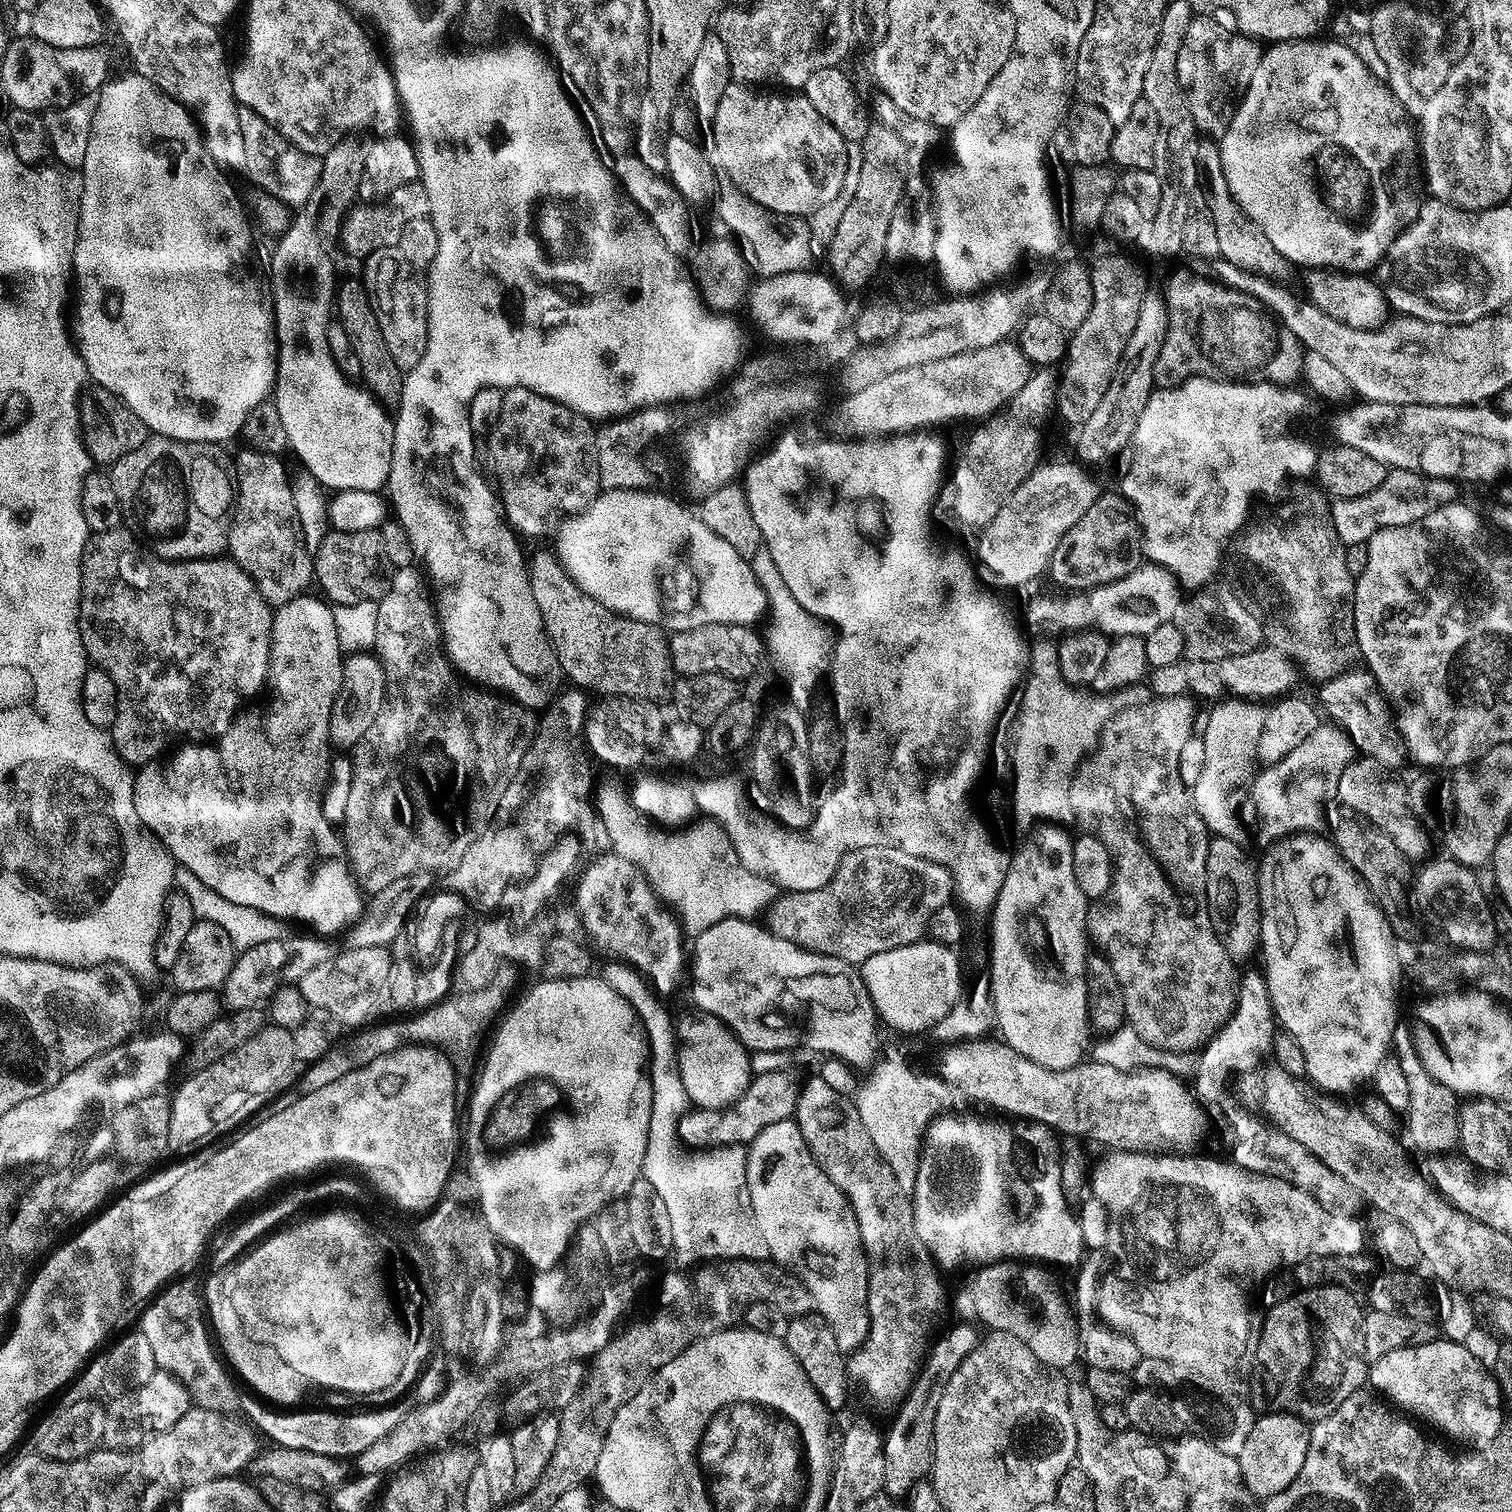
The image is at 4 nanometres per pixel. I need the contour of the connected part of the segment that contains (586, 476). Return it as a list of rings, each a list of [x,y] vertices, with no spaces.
[[[509,388],[505,391],[504,413],[492,435],[487,437],[486,444],[489,454],[492,455],[492,468],[496,471],[497,480],[495,483],[504,505],[504,514],[508,517],[508,523],[521,537],[544,536],[565,518],[583,512],[595,502],[602,491],[596,433],[593,421],[557,400],[546,398],[528,388]]]

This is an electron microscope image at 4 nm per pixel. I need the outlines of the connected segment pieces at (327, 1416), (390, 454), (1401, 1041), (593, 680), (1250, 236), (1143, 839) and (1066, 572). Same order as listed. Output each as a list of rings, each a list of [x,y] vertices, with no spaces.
[[[248,1394],[241,1395],[239,1411],[245,1412],[243,1415],[265,1437],[268,1435],[273,1445],[341,1458],[356,1458],[368,1447],[374,1446],[374,1442],[386,1438],[396,1428],[396,1420],[402,1422],[406,1413],[400,1406],[362,1410],[364,1412],[356,1412],[353,1416],[339,1416],[336,1412],[275,1412]]]
[[[351,139],[343,140],[321,159],[320,199],[322,198],[324,206],[318,214],[314,228],[310,232],[304,232],[302,227],[294,226],[282,232],[269,257],[272,278],[270,306],[277,345],[276,383],[273,385],[272,401],[280,415],[291,451],[294,450],[304,462],[303,469],[309,471],[323,489],[332,492],[346,489],[377,492],[383,489],[383,485],[387,485],[391,477],[392,462],[395,459],[395,421],[391,415],[388,416],[389,411],[373,393],[342,374],[330,353],[328,336],[334,314],[335,291],[338,287],[334,250],[339,238],[341,241],[344,220],[348,214],[351,215],[352,206],[366,178],[366,150],[352,143]]]
[[[1404,1022],[1397,1023],[1393,1036],[1393,1051],[1402,1073],[1404,1073],[1409,1087],[1410,1106],[1406,1113],[1408,1126],[1401,1135],[1401,1145],[1409,1151],[1418,1148],[1426,1153],[1426,1156],[1442,1156],[1451,1153],[1458,1145],[1457,1114],[1458,1098],[1448,1087],[1438,1082],[1429,1071],[1426,1070],[1420,1055],[1417,1054],[1416,1041],[1413,1029]]]
[[[555,551],[531,553],[528,565],[528,581],[530,591],[534,594],[534,602],[538,602],[538,614],[542,614],[544,631],[552,641],[552,649],[556,651],[556,660],[560,663],[561,673],[573,680],[577,689],[585,693],[601,692],[604,696],[620,696],[616,698],[631,698],[646,700],[660,698],[668,692],[668,683],[674,680],[672,667],[672,652],[668,649],[669,637],[665,629],[657,628],[655,624],[647,624],[641,620],[633,620],[631,616],[619,616],[611,612],[602,602],[586,594],[576,584],[575,578],[560,562]]]
[[[1215,139],[1200,140],[1196,166],[1206,206],[1209,207],[1215,233],[1218,234],[1219,259],[1238,266],[1243,272],[1254,272],[1257,276],[1267,276],[1269,280],[1279,281],[1284,278],[1280,276],[1287,274],[1290,263],[1282,254],[1278,254],[1278,250],[1274,250],[1274,242],[1270,242],[1270,238],[1266,238],[1266,230],[1262,230],[1262,226],[1258,226],[1258,222],[1250,219],[1242,210],[1242,206],[1238,206],[1226,180],[1223,156],[1220,153],[1219,143]]]
[[[1168,696],[1165,700],[1156,700],[1153,704],[1132,708],[1129,712],[1122,713],[1120,717],[1117,715],[1110,724],[1110,732],[1112,728],[1113,736],[1109,738],[1108,745],[1104,748],[1103,757],[1097,762],[1093,772],[1086,773],[1084,777],[1081,775],[1073,785],[1069,803],[1074,813],[1075,823],[1080,823],[1084,827],[1082,829],[1087,830],[1103,844],[1107,844],[1114,857],[1112,889],[1105,899],[1095,901],[1089,909],[1088,932],[1091,943],[1095,947],[1097,944],[1102,951],[1109,955],[1108,960],[1116,974],[1117,981],[1115,980],[1115,983],[1124,995],[1124,1014],[1127,1023],[1137,1030],[1141,1038],[1152,1049],[1181,1054],[1189,1054],[1188,1052],[1194,1051],[1195,1048],[1203,1049],[1207,1045],[1208,1041],[1216,1035],[1216,1031],[1232,1015],[1232,1009],[1236,1007],[1236,993],[1238,991],[1237,961],[1232,960],[1230,954],[1226,954],[1226,946],[1222,946],[1222,942],[1216,936],[1216,931],[1212,925],[1212,915],[1208,909],[1206,854],[1208,853],[1210,831],[1204,824],[1202,817],[1197,814],[1189,785],[1182,782],[1182,774],[1180,773],[1182,749],[1185,748],[1186,742],[1193,735],[1192,722],[1197,709],[1197,705],[1192,705],[1192,700],[1188,696]]]
[[[1097,495],[1096,501],[1070,526],[1066,538],[1054,550],[1050,565],[1050,577],[1060,588],[1069,588],[1072,594],[1083,594],[1089,588],[1097,588],[1115,580],[1126,578],[1142,564],[1142,537],[1140,526],[1129,515],[1130,505],[1123,496]]]

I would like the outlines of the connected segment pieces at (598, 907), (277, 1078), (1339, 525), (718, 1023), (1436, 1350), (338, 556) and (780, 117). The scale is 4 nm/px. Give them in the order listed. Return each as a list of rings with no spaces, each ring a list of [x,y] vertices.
[[[615,854],[607,855],[598,857],[584,873],[579,873],[581,876],[580,885],[576,888],[576,912],[580,915],[580,924],[584,927],[585,934],[592,939],[591,947],[597,953],[600,951],[602,955],[608,956],[604,958],[611,958],[636,969],[661,997],[667,998],[666,996],[686,980],[686,950],[684,954],[681,921],[664,909],[664,904],[660,901],[663,899],[639,865]]]
[[[267,1026],[246,1045],[226,1054],[221,1060],[205,1063],[189,1080],[184,1080],[171,1097],[169,1153],[177,1157],[190,1157],[205,1146],[216,1142],[231,1128],[239,1129],[247,1116],[255,1117],[267,1100],[283,1093],[281,1081],[296,1061],[292,1033]]]
[[[1393,468],[1388,471],[1378,490],[1370,490],[1370,494],[1357,500],[1332,500],[1330,528],[1341,545],[1364,546],[1371,536],[1384,528],[1410,526],[1410,522],[1418,522],[1418,518],[1426,518],[1426,514],[1430,514],[1435,508],[1453,503],[1457,499],[1456,488],[1458,484],[1455,480],[1443,480],[1433,476],[1423,476],[1420,472]]]
[[[700,1014],[697,1017],[697,1020],[689,1022],[688,1029],[682,1032],[678,1040],[682,1086],[686,1086],[686,1094],[695,1107],[729,1108],[752,1083],[754,1075],[753,1057],[750,1055],[749,1049],[745,1048],[742,1041],[719,1018],[707,1014]]]
[[[1445,1338],[1431,1340],[1417,1348],[1390,1350],[1390,1354],[1371,1361],[1367,1383],[1373,1384],[1371,1387],[1401,1413],[1417,1421],[1425,1420],[1441,1428],[1450,1439],[1473,1444],[1471,1447],[1476,1450],[1498,1438],[1506,1419],[1495,1375],[1470,1354],[1465,1344]]]
[[[379,530],[371,532],[329,531],[320,549],[314,555],[315,583],[320,583],[321,590],[319,591],[332,604],[380,601],[390,586],[393,571],[392,565],[386,558],[386,546],[382,546],[382,534]]]
[[[739,82],[729,83],[720,104],[716,148],[720,151],[719,167],[745,192],[747,199],[763,208],[769,208],[780,216],[811,217],[811,212],[828,208],[840,196],[848,180],[847,140],[814,110],[808,97],[803,94],[763,96],[763,91]]]

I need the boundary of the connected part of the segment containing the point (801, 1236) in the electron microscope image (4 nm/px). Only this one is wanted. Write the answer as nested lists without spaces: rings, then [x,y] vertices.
[[[795,1119],[783,1120],[776,1122],[774,1126],[768,1126],[752,1141],[750,1152],[755,1159],[756,1156],[760,1159],[760,1180],[753,1179],[750,1186],[757,1197],[764,1196],[764,1204],[768,1207],[762,1212],[762,1227],[771,1259],[796,1273],[797,1278],[808,1287],[815,1298],[817,1307],[822,1312],[824,1310],[829,1316],[827,1319],[833,1325],[844,1323],[848,1328],[854,1327],[866,1316],[869,1262],[851,1201],[826,1175],[823,1166],[808,1148]]]

